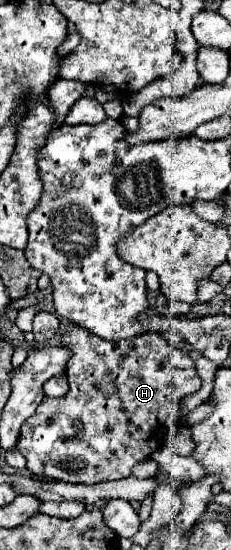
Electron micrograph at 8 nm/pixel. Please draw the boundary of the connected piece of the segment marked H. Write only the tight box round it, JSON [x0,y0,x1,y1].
[18,325,202,485]

